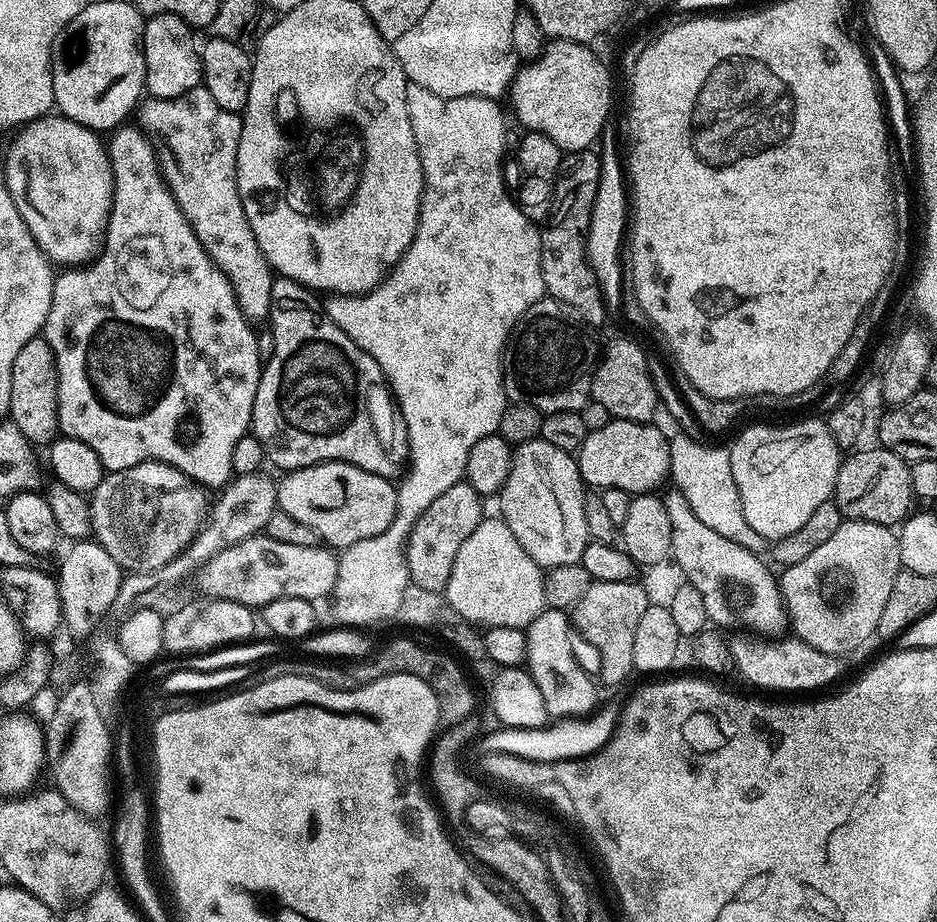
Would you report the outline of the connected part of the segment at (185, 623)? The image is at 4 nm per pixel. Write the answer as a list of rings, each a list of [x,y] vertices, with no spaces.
[[[199,598],[176,608],[164,616],[162,626],[162,642],[164,652],[168,654],[197,654],[205,653],[221,646],[238,645],[253,639],[252,631],[258,628],[258,620],[254,617],[253,609],[245,604],[229,600],[213,600]]]

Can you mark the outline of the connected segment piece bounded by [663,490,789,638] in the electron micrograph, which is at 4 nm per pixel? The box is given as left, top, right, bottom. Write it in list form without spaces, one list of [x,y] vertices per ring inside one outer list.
[[[677,490],[663,497],[666,514],[670,514],[672,555],[687,583],[702,594],[706,614],[713,625],[721,629],[745,628],[745,633],[760,638],[776,638],[789,623],[788,613],[777,577],[763,564],[761,557],[744,549],[738,542],[722,537],[700,522],[688,508],[687,500]]]

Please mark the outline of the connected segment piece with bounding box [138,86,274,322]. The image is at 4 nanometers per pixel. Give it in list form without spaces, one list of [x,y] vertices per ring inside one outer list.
[[[203,86],[178,98],[145,99],[139,105],[139,116],[138,127],[148,137],[152,149],[156,152],[156,161],[160,164],[160,172],[164,175],[168,189],[172,191],[186,222],[190,222],[204,253],[216,263],[220,273],[230,282],[242,314],[250,322],[267,321],[272,305],[270,290],[274,273],[258,246],[258,238],[254,238],[254,230],[250,230],[250,222],[246,218],[246,210],[242,210],[242,198],[238,194],[236,181],[236,155],[244,125],[243,119],[230,110],[222,110],[218,102],[214,102],[210,90]]]

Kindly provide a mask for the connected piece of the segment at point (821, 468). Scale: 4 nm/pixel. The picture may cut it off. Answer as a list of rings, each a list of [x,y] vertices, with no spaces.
[[[823,419],[804,420],[785,428],[756,424],[731,442],[729,454],[746,521],[769,542],[794,534],[822,502],[833,499],[842,449],[830,438],[830,430]]]

